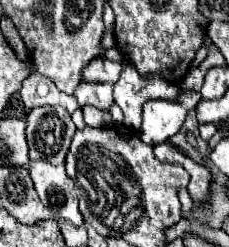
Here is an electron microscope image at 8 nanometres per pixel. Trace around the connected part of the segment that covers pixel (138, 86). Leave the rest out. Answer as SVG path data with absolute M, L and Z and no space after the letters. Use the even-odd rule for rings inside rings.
M122 61L122 75L114 83L114 103L124 111L124 125L140 129L142 105L152 99L174 99L180 87L168 83L160 73L142 77L130 61Z

